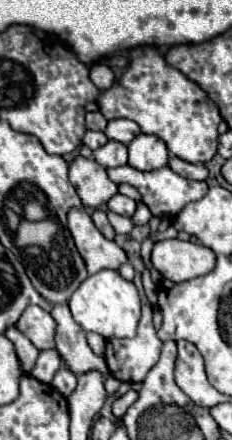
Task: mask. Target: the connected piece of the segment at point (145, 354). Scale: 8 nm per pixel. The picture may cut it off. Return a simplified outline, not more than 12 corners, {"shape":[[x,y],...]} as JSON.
{"shape":[[142,307],[134,339],[108,339],[114,377],[146,377],[162,341],[152,307]]}

